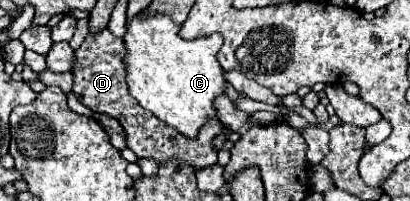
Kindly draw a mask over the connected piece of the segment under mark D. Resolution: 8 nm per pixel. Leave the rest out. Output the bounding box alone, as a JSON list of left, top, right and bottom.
[73,30,223,170]

